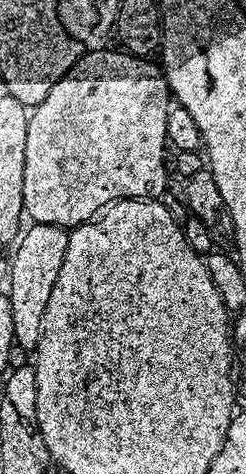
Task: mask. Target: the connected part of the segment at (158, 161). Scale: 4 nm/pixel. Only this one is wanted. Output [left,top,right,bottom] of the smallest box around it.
[22,49,170,228]

